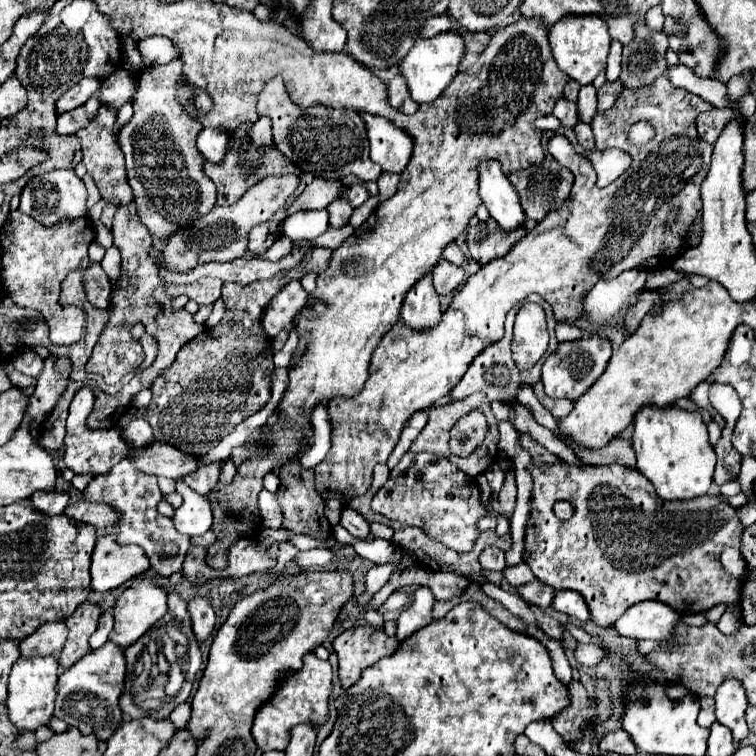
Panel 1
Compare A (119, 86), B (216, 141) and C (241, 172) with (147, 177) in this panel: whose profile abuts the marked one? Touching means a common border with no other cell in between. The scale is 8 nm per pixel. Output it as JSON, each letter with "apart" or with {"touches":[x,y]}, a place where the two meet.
{"A":{"touches":[137,90]},"B":{"touches":[196,145]},"C":{"touches":[210,180]}}

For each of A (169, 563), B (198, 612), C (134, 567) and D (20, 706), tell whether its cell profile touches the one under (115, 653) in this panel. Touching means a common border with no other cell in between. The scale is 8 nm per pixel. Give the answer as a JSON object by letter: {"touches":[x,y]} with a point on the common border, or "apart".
{"A":"apart","B":"apart","C":"apart","D":{"touches":[56,691]}}

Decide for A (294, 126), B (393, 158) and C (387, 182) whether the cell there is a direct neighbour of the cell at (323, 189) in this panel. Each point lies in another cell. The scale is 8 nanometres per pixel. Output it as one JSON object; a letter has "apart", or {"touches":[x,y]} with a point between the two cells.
{"A":{"touches":[325,178]},"B":"apart","C":"apart"}

